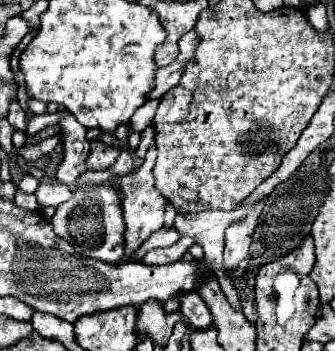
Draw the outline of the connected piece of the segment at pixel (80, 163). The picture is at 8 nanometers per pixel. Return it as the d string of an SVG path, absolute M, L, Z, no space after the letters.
M66 113L60 125L64 129L64 161L58 165L56 179L70 185L86 171L90 141L86 139L86 127L80 125L72 113Z

